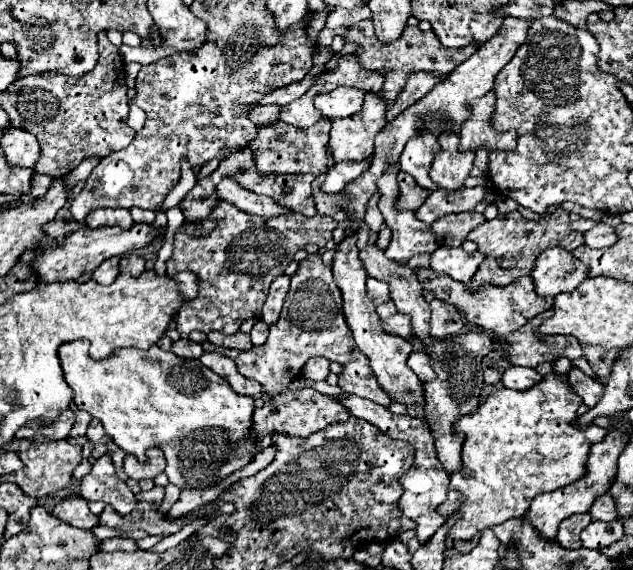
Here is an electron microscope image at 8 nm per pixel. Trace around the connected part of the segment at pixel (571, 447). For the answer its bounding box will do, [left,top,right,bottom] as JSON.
[438,374,606,540]

